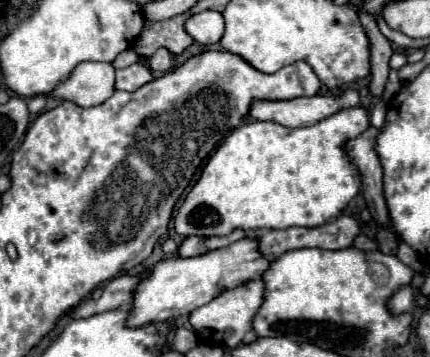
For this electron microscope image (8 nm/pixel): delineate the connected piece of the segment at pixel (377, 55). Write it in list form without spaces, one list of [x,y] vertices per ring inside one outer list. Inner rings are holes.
[[[361,16],[359,18],[369,40],[371,40],[371,94],[373,96],[381,96],[387,84],[387,76],[389,76],[389,58],[393,54],[389,40],[379,32],[373,16]]]

